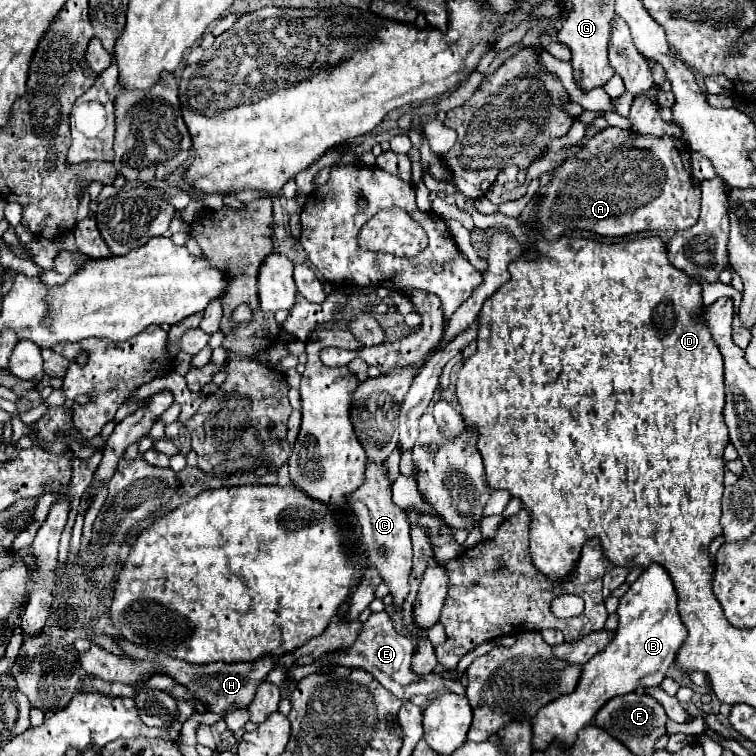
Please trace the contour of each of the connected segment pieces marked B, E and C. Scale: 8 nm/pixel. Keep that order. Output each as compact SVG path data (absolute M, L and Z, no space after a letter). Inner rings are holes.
M650 564L642 576L630 586L630 590L620 598L618 606L620 624L614 640L606 646L602 654L596 654L584 668L578 688L554 700L532 720L532 744L534 750L544 750L550 740L562 744L574 744L578 730L592 724L596 712L616 696L634 692L636 688L660 686L666 676L668 666L674 662L678 648L686 640L688 632L676 610L676 590L670 574L660 564Z
M378 612L378 614L370 614L370 618L364 622L364 628L358 636L358 642L354 642L352 648L346 648L342 652L332 652L332 660L336 664L348 664L352 668L364 668L370 674L374 674L374 678L386 686L394 696L398 696L400 700L408 700L416 694L434 694L436 690L440 692L456 692L456 694L464 694L464 686L458 680L448 680L440 674L426 674L426 676L418 676L411 670L411 659L414 652L414 644L410 638L398 634L392 626L392 620L386 612Z
M368 462L364 472L364 482L352 494L346 496L348 506L358 518L364 546L368 548L370 564L378 568L384 578L390 594L394 596L394 604L400 606L408 594L408 576L412 568L412 544L410 544L410 524L406 520L406 510L392 502L392 480L388 474L386 462ZM386 546L386 554L378 554L378 550Z

